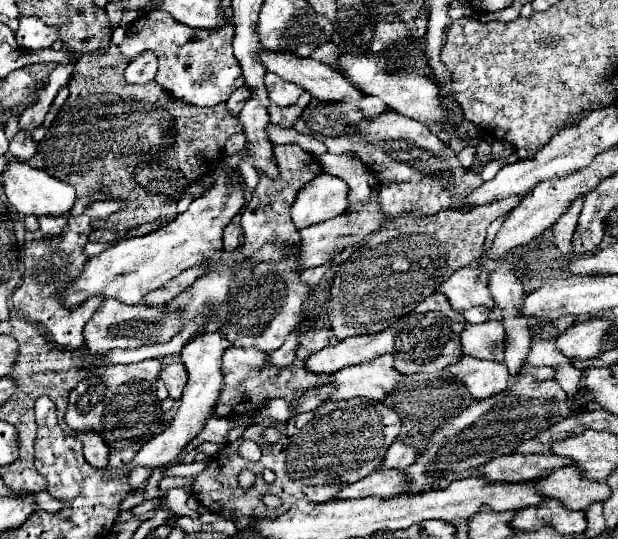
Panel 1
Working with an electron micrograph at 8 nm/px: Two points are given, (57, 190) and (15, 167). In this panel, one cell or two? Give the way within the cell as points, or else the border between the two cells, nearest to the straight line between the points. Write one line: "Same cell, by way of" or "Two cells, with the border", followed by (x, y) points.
Same cell, by way of (34, 184)

